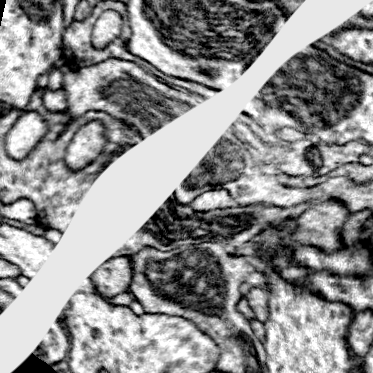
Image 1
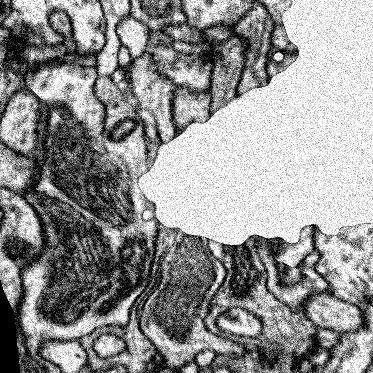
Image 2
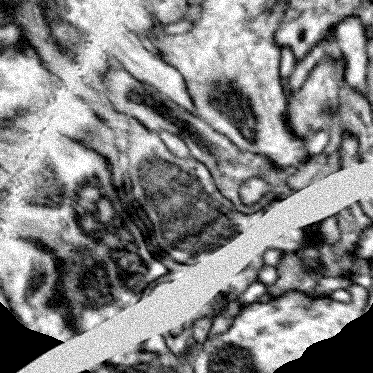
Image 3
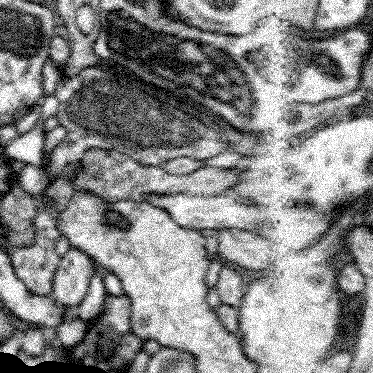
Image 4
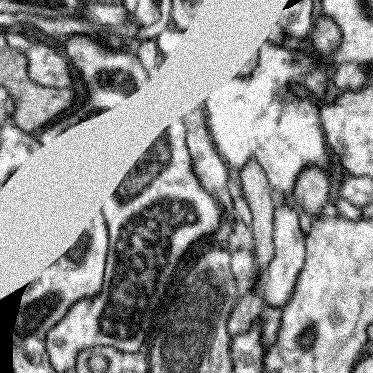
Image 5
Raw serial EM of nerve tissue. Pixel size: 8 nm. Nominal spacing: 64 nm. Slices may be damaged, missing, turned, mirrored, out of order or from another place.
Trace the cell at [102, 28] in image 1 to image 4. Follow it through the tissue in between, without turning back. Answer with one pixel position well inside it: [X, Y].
[84, 18]

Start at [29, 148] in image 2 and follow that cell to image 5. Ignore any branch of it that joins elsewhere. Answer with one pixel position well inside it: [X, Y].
[48, 69]

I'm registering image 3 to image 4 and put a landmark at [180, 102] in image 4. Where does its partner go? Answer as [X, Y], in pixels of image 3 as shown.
[139, 203]

